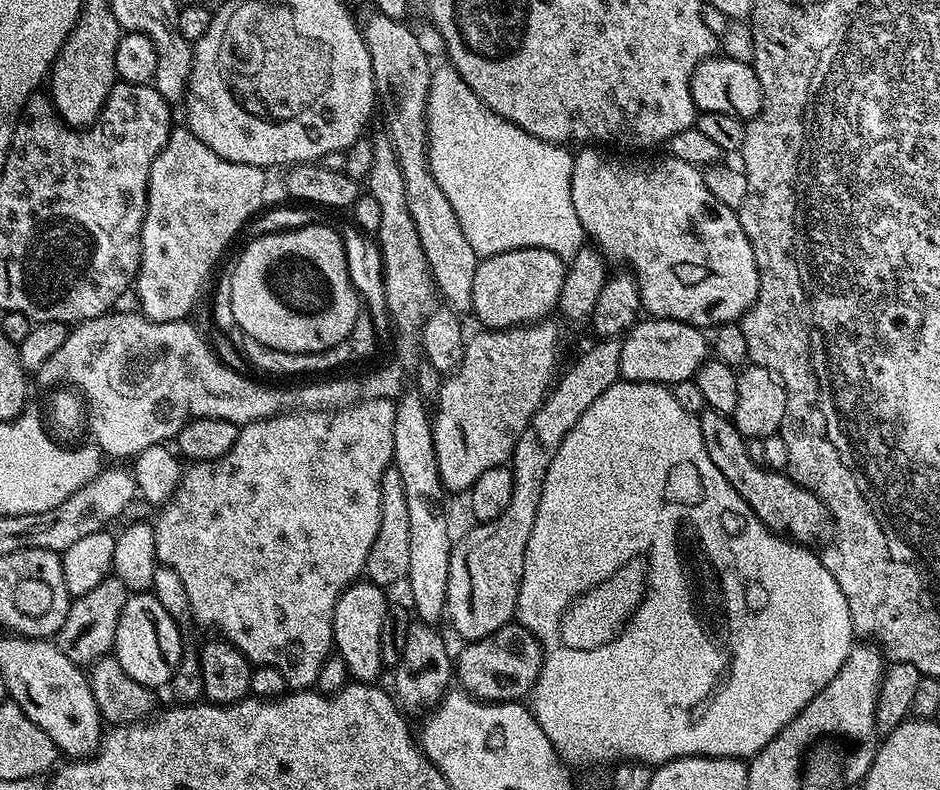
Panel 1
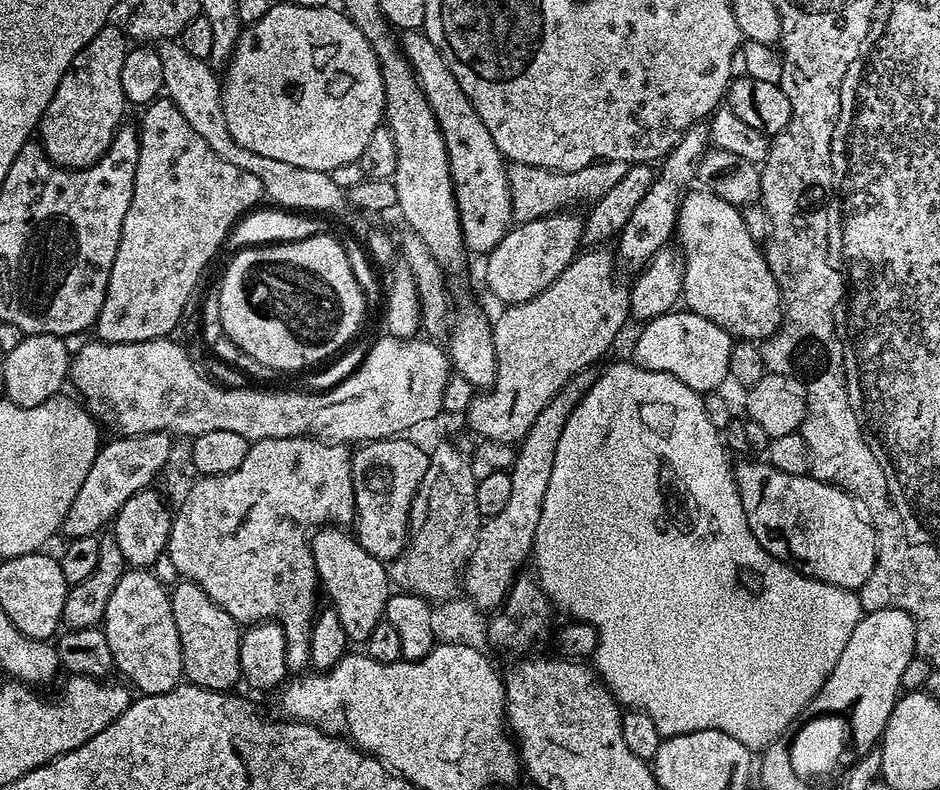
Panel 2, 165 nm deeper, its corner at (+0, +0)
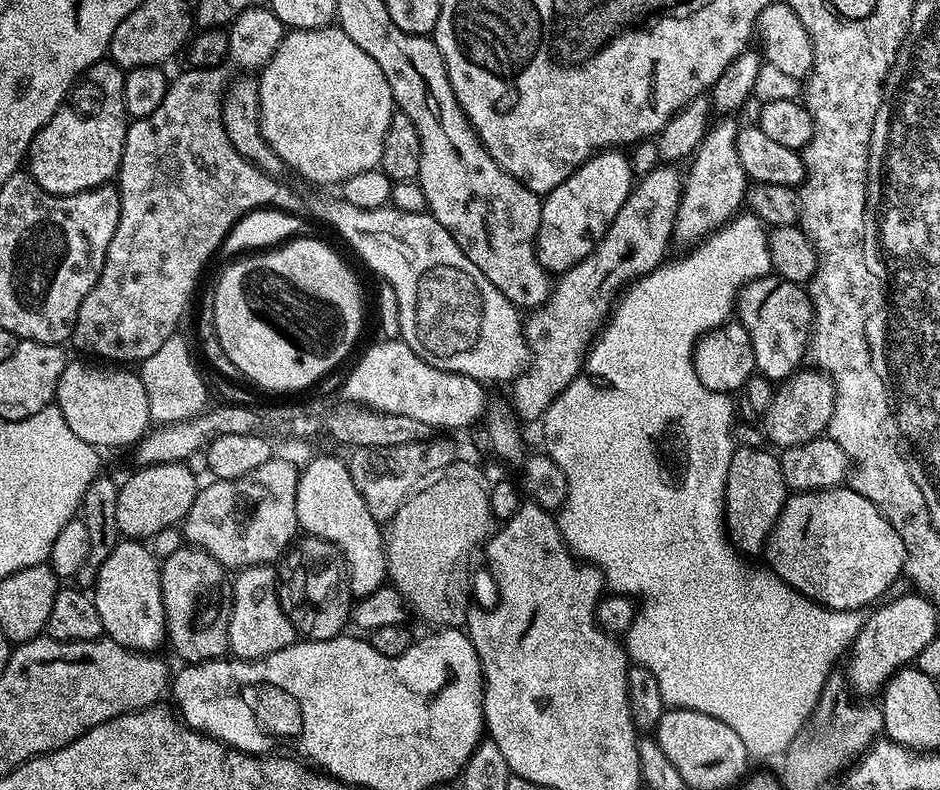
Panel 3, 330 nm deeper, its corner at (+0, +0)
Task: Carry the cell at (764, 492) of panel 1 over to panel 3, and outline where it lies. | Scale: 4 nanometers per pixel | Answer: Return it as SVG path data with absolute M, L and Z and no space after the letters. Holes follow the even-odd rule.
M850 486L817 492L792 492L782 506L780 517L768 536L762 554L768 558L767 567L778 579L784 580L803 596L843 612L859 612L867 609L867 604L875 605L881 599L879 596L902 576L908 560L908 550L898 530L890 526L874 502Z

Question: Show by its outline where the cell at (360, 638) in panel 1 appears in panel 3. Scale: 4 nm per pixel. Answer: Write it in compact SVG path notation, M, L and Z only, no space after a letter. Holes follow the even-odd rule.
M316 456L302 468L296 487L296 523L301 533L330 542L340 552L353 597L374 594L374 590L385 587L388 559L384 553L382 526L366 510L362 494L358 494L358 486L354 486L354 478L350 478L343 459Z

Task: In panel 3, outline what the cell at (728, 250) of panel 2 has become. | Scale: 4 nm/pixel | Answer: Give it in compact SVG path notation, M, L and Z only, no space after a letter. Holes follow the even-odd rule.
M775 274L764 276L761 280L752 280L740 289L734 312L746 334L750 334L756 355L756 372L759 375L773 382L783 382L805 363L808 338L812 335L812 298L801 285Z

